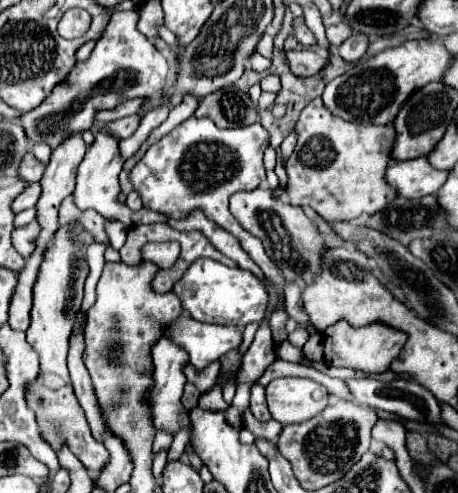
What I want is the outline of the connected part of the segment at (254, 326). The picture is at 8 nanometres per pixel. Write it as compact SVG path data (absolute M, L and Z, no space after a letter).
M254 322L254 323L248 324L245 327L244 334L243 334L243 342L239 347L240 354L244 354L247 351L247 349L249 348L249 346L251 345L254 339L255 333L259 328L259 326L260 326L259 323Z

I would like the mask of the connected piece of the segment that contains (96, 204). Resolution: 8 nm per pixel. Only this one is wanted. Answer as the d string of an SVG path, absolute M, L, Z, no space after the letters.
M96 134L92 146L86 150L84 160L78 166L78 176L76 176L76 190L74 190L74 202L80 210L94 208L98 210L104 218L116 218L130 227L138 224L165 223L167 216L159 212L154 212L148 208L142 208L133 212L122 202L118 202L120 186L118 186L118 174L122 172L124 158L120 156L118 148L118 138L112 138L112 134Z

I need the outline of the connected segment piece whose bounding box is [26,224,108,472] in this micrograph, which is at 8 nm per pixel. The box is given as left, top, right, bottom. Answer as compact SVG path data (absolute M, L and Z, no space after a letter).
M74 224L60 226L50 248L44 254L40 274L34 286L34 308L32 308L32 324L26 330L26 342L38 352L40 358L40 378L30 382L30 390L26 392L26 402L36 414L36 422L40 426L42 438L52 446L54 452L60 452L60 446L68 446L72 454L90 470L100 472L108 462L108 450L102 442L92 438L88 430L88 422L84 422L84 412L76 402L72 382L66 368L66 352L68 338L76 320L76 312L82 306L84 298L84 280L88 276L86 254L78 242L72 240Z

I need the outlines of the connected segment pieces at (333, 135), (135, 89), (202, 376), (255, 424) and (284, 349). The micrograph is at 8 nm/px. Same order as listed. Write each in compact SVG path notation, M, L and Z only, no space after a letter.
M322 98L312 100L300 114L296 122L298 142L292 152L292 156L286 162L288 172L288 198L294 206L310 206L316 210L326 222L342 222L342 220L354 220L360 214L376 214L382 210L388 202L392 202L398 194L388 186L386 182L386 168L392 160L392 146L396 140L394 124L390 126L360 126L342 120L340 116L332 114Z
M138 12L112 14L110 22L106 24L106 28L102 32L102 38L96 42L96 46L92 50L92 54L84 62L76 62L76 66L72 68L72 74L68 74L68 78L64 82L60 82L60 86L56 86L56 90L52 90L52 94L48 96L48 102L42 102L34 110L20 116L20 124L24 126L24 132L28 134L30 144L44 142L54 150L56 146L60 146L60 142L64 142L64 138L68 138L68 134L82 134L84 130L88 130L94 124L94 116L100 110L114 108L120 102L130 100L130 98L150 98L150 96L154 96L154 92L158 92L164 86L164 80L168 74L168 62L156 50L156 46L136 28L138 18L140 18Z
M216 360L212 364L208 364L204 370L198 370L198 372L196 372L194 366L188 364L188 366L184 366L184 374L186 374L188 382L194 382L198 386L200 392L206 392L206 390L210 390L214 386L214 382L216 382L216 378L220 374L220 362Z
M250 408L244 410L242 422L244 422L244 428L248 428L256 438L264 438L264 440L270 440L270 442L276 442L278 434L282 430L282 424L276 422L276 420L268 420L268 422L256 420L254 414L250 412Z
M286 340L278 345L277 359L302 364L303 351L302 349L293 346L292 344L290 344L290 342L288 342L288 340Z

